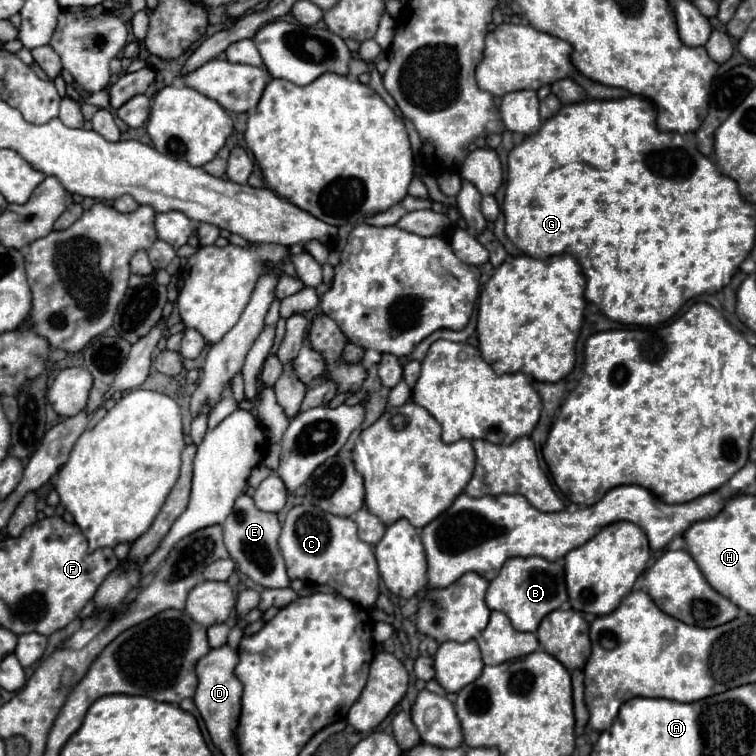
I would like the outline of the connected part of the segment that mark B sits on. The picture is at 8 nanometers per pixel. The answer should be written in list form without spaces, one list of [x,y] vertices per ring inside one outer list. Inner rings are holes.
[[[509,558],[499,574],[489,582],[485,604],[489,610],[499,610],[509,616],[519,632],[535,632],[541,620],[567,602],[565,560],[549,562],[545,558]]]

